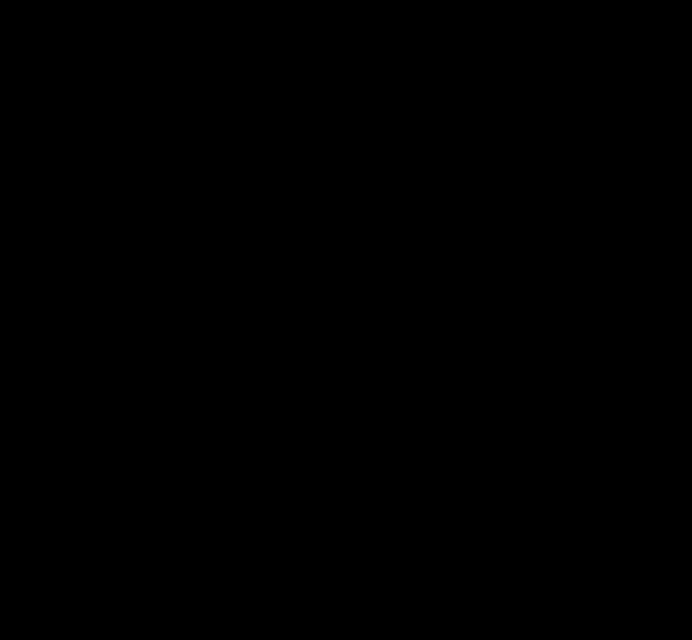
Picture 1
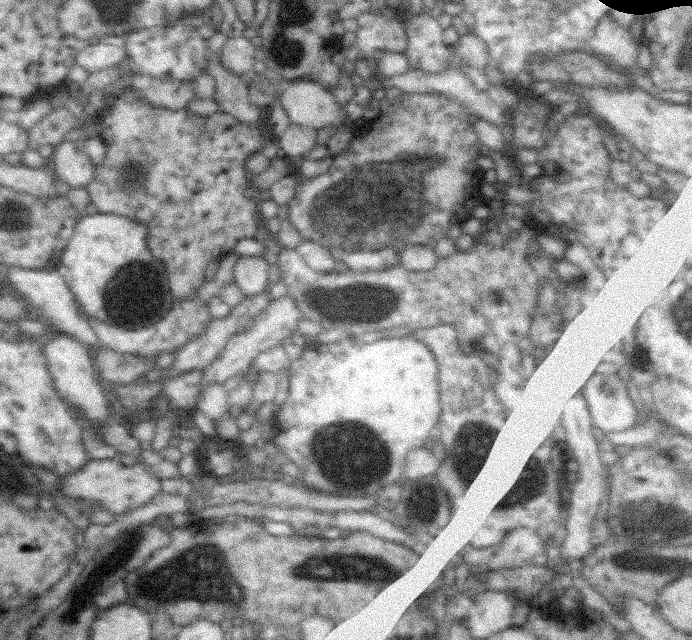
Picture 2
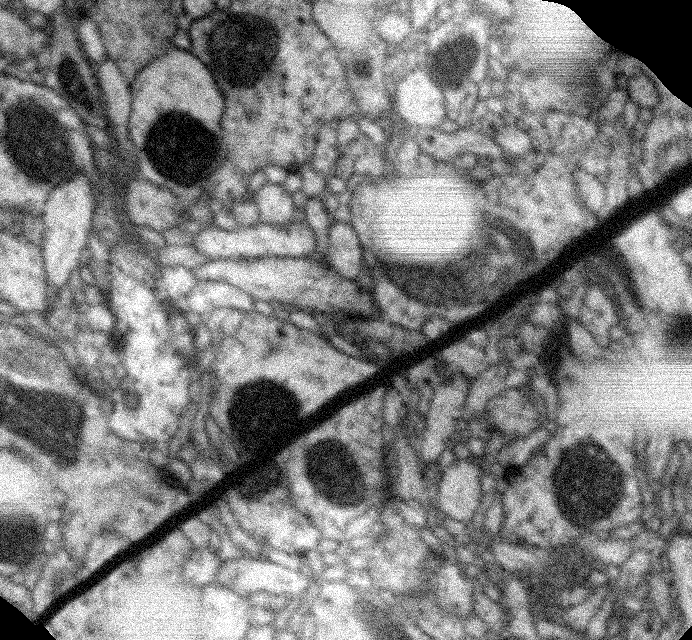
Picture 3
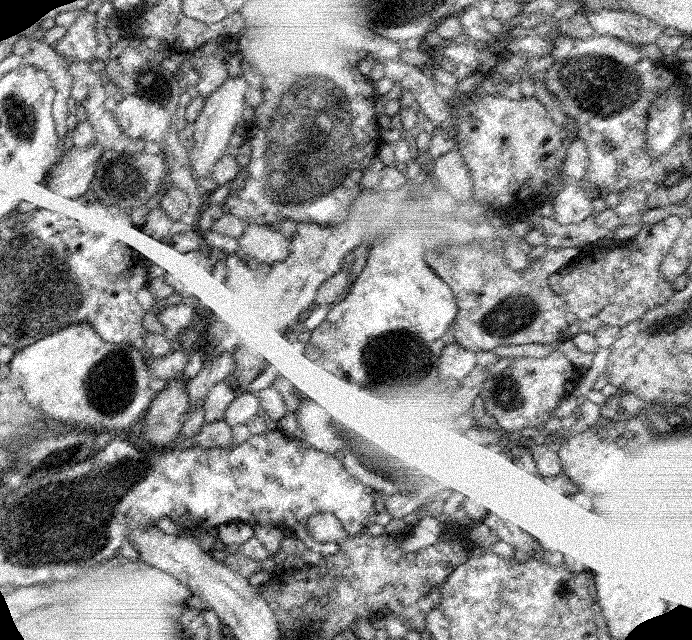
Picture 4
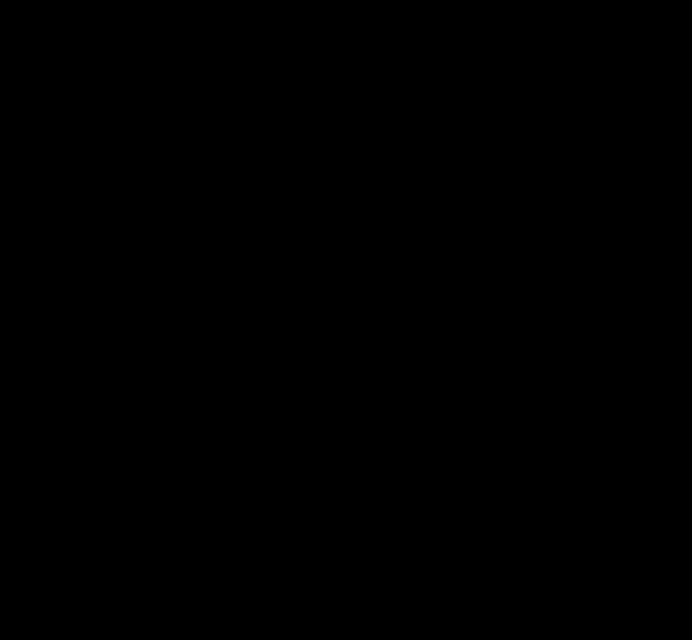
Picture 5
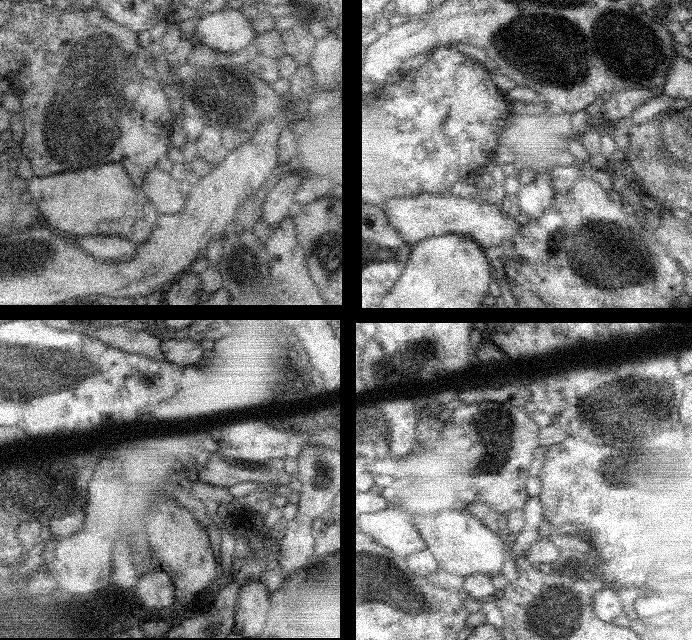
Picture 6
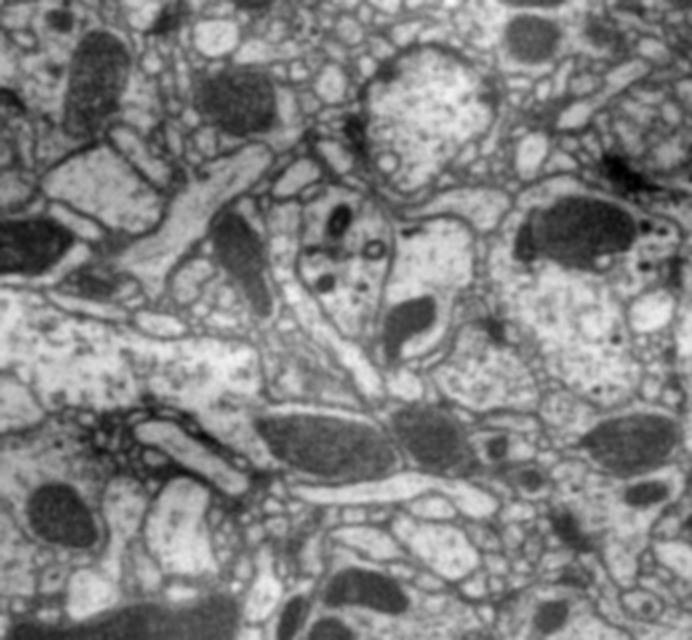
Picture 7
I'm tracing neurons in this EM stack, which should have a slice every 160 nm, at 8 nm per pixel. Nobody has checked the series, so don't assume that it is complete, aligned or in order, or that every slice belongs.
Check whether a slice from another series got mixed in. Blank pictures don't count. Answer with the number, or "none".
none

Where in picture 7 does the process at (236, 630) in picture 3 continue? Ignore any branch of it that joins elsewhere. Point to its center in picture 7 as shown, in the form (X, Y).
(442, 549)

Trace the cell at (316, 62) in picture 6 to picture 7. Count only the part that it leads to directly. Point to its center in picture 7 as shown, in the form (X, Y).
(330, 84)

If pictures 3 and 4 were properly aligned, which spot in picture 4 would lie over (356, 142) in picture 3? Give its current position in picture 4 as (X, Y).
(174, 206)

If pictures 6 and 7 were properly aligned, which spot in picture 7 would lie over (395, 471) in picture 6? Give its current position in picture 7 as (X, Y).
(390, 492)

